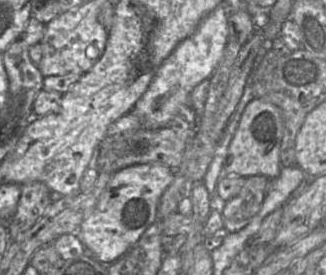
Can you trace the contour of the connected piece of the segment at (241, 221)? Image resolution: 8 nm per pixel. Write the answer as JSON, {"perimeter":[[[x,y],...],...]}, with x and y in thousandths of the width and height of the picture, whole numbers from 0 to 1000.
{"perimeter":[[[804,636],[752,644],[730,709],[687,731],[678,782],[690,844],[730,844],[770,807],[801,760],[822,662]]]}

